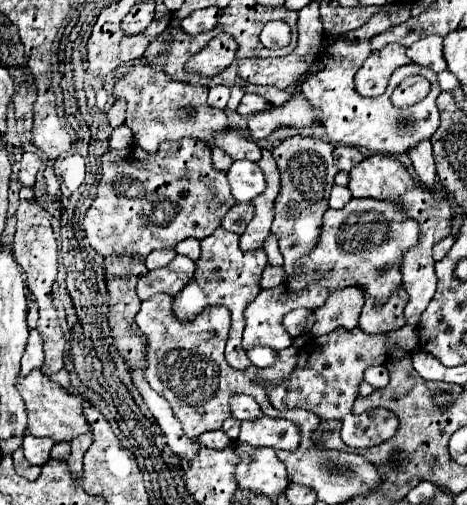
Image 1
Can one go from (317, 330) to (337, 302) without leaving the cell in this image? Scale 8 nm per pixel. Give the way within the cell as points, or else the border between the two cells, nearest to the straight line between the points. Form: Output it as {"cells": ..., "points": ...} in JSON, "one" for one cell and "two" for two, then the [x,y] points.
{"cells":"one","points":[[325,321]]}

